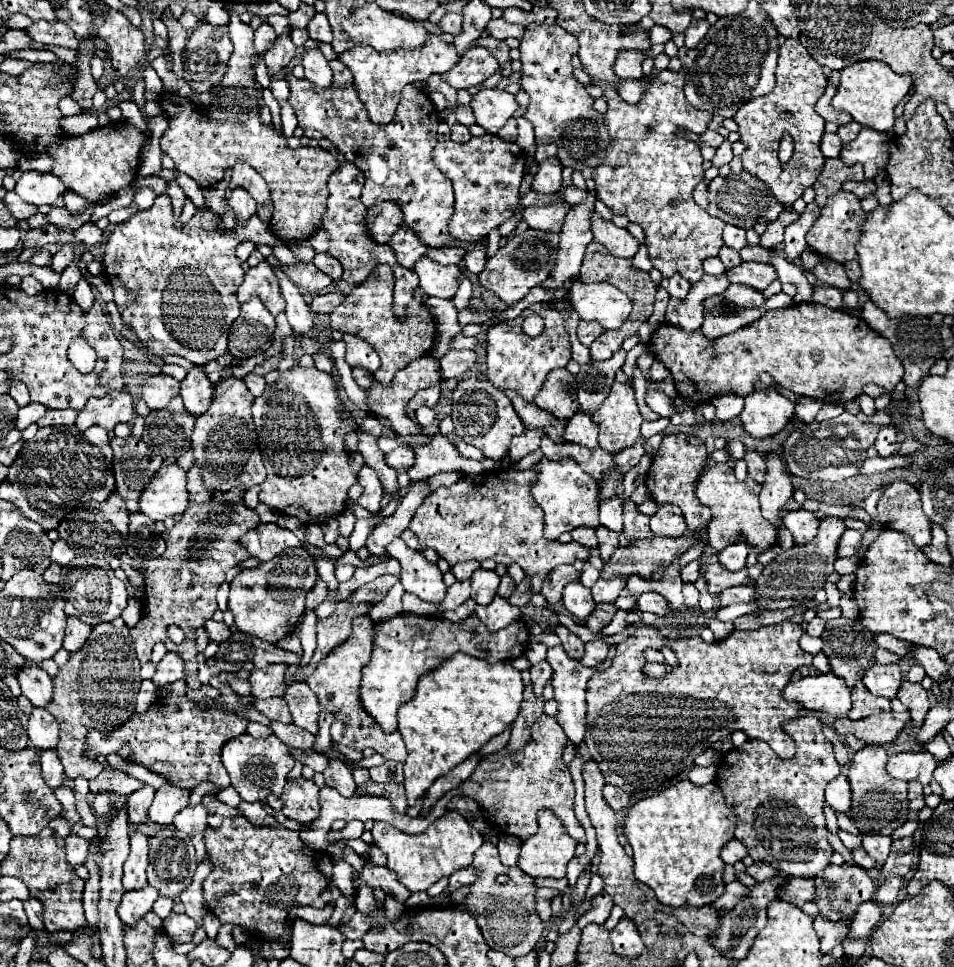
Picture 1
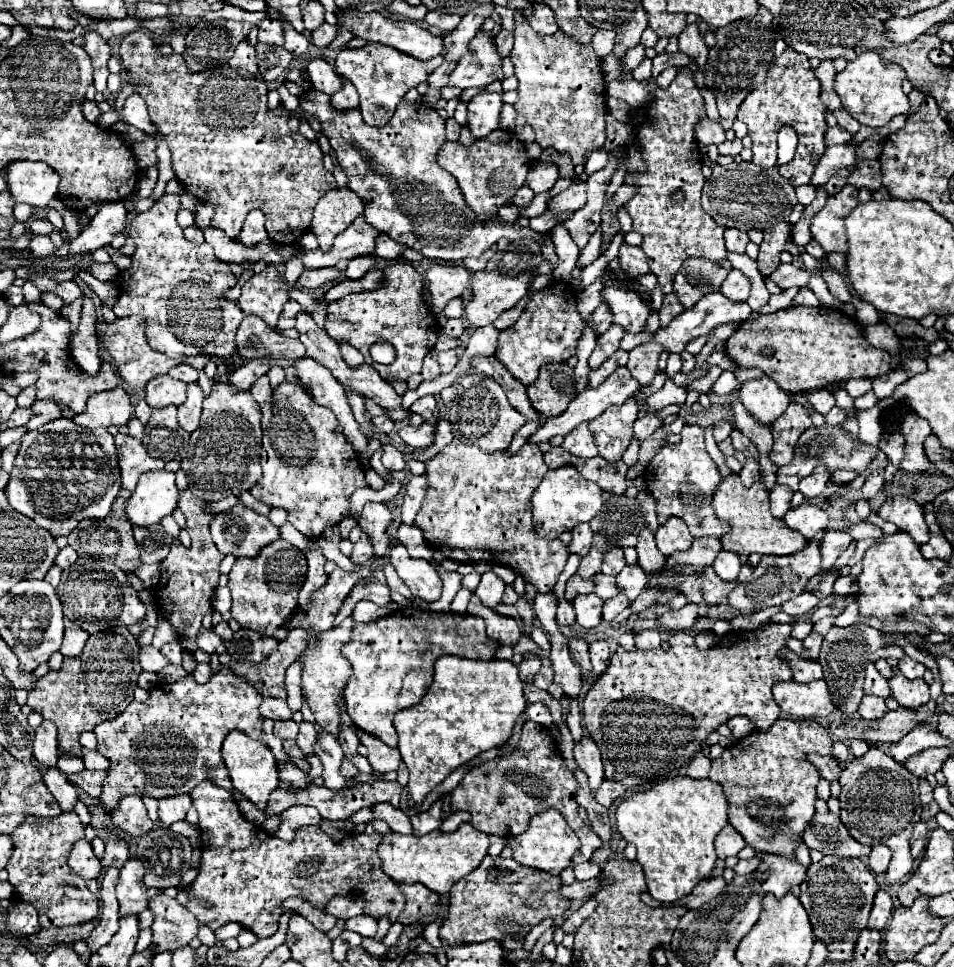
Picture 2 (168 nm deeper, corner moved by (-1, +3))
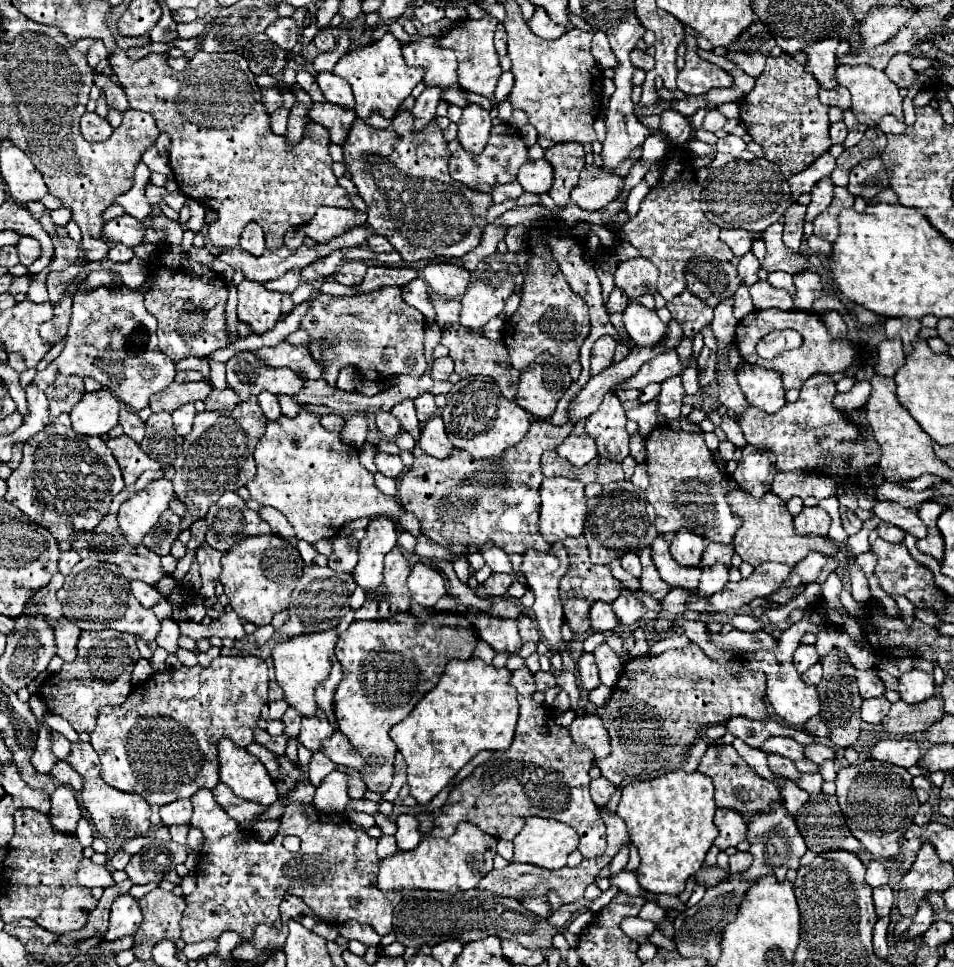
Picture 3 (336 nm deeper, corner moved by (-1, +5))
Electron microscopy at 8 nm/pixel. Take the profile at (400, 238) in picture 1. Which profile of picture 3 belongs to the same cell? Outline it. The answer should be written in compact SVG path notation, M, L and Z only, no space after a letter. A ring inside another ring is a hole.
M373 234L371 238L367 238L367 244L369 244L369 248L373 250L373 252L393 252L391 250L391 244L383 238L383 236L379 236L379 234Z

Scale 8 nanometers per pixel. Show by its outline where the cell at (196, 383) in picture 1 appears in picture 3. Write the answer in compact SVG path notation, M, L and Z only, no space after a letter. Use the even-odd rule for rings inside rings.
M183 404L179 410L173 412L173 426L175 426L179 436L187 436L191 432L193 418L195 418L193 404Z

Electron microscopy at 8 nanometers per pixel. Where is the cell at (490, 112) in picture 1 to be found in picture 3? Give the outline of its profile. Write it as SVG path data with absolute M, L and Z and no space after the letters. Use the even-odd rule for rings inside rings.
M469 104L463 110L461 120L457 122L457 126L459 126L459 134L457 134L459 144L471 154L483 152L483 148L489 140L491 126L493 126L489 112L483 110L477 104Z

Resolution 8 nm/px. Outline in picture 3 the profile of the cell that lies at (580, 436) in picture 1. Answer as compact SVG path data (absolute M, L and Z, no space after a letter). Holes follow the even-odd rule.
M585 420L577 422L571 430L571 434L565 438L565 442L561 446L555 448L555 452L563 458L567 458L571 464L575 466L583 466L587 462L591 462L597 456L597 446L595 440L591 440L591 436L587 436L583 432L585 428Z

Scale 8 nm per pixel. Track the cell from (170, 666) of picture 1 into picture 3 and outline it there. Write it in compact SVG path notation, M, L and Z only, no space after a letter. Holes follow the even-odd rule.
M167 616L167 618L163 618L161 620L161 632L159 632L159 636L157 636L157 644L161 646L161 648L165 648L169 654L173 654L179 646L177 646L177 638L179 638L181 634L179 634L179 624L171 618L171 616Z

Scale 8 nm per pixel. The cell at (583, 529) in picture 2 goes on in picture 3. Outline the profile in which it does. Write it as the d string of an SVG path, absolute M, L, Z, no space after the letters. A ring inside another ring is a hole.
M583 536L567 538L563 542L563 546L569 554L569 570L559 582L559 596L561 596L561 604L563 604L563 612L565 612L565 620L567 620L569 628L577 634L583 634L583 632L591 630L591 622L589 622L591 604L595 604L595 602L611 604L613 600L617 600L621 582L617 578L613 578L613 574L609 572L609 566L601 566L601 564L591 562Z

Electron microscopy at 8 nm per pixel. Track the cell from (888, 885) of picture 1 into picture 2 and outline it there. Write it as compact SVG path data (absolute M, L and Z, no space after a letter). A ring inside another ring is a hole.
M869 748L869 752L853 762L849 762L839 778L841 784L841 822L847 826L849 834L863 844L883 842L891 848L893 856L889 868L883 876L885 886L901 882L913 866L909 852L909 838L913 826L919 822L921 802L919 802L919 778L913 776L903 764L895 762L891 756L879 748Z

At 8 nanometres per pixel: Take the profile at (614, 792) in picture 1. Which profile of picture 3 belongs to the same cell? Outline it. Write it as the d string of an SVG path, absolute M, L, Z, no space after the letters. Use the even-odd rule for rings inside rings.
M603 776L597 780L589 782L589 790L591 790L591 798L597 806L605 806L607 800L611 798L611 794L615 794L615 784L611 784L609 780L605 780Z

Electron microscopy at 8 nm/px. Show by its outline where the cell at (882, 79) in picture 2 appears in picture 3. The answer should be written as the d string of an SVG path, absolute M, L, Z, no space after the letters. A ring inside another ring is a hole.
M859 64L859 66L839 66L837 68L837 82L841 86L845 86L851 92L853 98L853 114L857 116L857 120L865 126L875 126L879 122L879 118L891 114L897 120L903 120L903 108L901 102L903 98L899 96L899 88L887 78L887 74L883 70L871 68L867 64Z

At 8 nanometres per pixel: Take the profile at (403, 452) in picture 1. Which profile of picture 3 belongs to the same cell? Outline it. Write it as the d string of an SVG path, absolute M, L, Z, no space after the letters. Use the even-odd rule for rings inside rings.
M377 452L375 456L375 464L377 464L377 470L387 476L387 478L397 478L399 472L403 470L403 462L399 456L391 456L391 454L381 454Z

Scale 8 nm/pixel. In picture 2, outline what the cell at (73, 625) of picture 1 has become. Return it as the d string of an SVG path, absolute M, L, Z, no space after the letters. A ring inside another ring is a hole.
M65 618L65 638L63 638L63 646L61 646L61 654L63 656L79 656L85 642L89 638L89 632L85 632L81 626L77 626L75 622L71 622L69 618Z

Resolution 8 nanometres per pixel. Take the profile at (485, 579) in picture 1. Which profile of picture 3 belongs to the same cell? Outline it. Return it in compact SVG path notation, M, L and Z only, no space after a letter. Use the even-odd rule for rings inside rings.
M493 572L485 582L483 582L483 588L485 588L485 594L491 596L491 598L497 598L497 596L505 596L507 594L507 588L517 580L517 574L511 572L511 574L497 574Z

